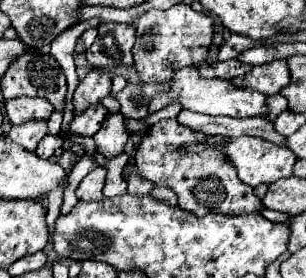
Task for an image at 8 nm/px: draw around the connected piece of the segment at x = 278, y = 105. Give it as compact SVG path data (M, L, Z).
M272 95L272 97L266 97L266 119L270 119L270 121L274 121L282 111L286 111L288 109L288 101L286 101L286 97L282 97L282 95Z

